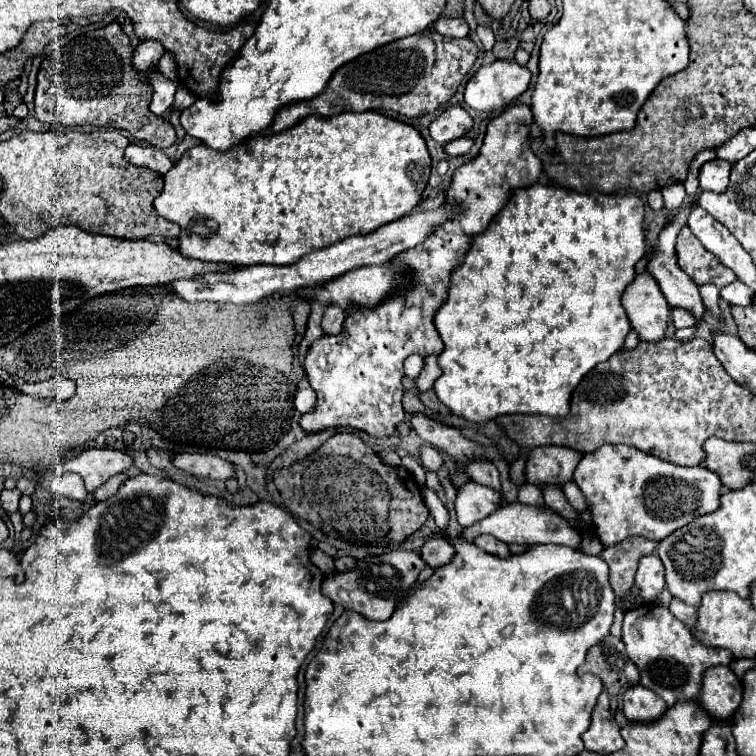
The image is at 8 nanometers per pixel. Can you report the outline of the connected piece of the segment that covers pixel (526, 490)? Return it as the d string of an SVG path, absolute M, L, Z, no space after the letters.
M522 485L520 493L518 493L518 499L524 501L524 505L532 505L532 507L538 507L538 509L546 507L542 491L538 487L532 487L532 485Z

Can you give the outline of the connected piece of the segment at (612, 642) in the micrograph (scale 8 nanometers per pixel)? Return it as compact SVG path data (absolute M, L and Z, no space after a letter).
M608 635L588 651L582 669L600 677L600 681L604 683L604 691L608 691L610 695L612 711L616 711L620 705L620 693L628 685L638 683L638 669L628 659L622 639L616 639L612 635Z

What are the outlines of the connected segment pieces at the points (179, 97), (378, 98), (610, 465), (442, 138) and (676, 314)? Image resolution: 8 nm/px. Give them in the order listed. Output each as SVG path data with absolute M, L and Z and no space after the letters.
M180 86L175 93L173 106L175 109L183 111L190 107L195 102L195 100L196 98L194 95L192 95L192 93Z
M426 29L412 37L382 45L372 53L364 53L354 61L338 67L332 79L328 81L326 89L318 95L320 99L302 101L302 103L298 101L282 107L268 129L284 131L308 115L332 117L344 111L390 109L406 117L418 117L420 113L436 111L442 103L446 103L456 93L460 81L470 71L476 57L478 57L478 49L470 41L470 37L452 39L452 37L442 37L434 29Z
M602 445L586 453L572 479L586 497L596 537L604 547L640 535L662 541L696 517L712 513L720 505L720 479L702 465L678 467L646 455L630 445Z
M452 105L430 123L430 135L438 143L450 143L458 137L464 137L470 127L472 117L466 113L466 109L462 109L460 105Z
M672 309L672 323L674 323L676 329L692 327L694 325L694 317L684 309Z

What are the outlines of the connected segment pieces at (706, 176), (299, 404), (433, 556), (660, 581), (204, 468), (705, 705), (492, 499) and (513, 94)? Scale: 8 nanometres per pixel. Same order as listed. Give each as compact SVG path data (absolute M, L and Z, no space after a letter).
M714 159L708 161L702 169L700 169L700 187L704 191L724 191L728 187L728 175L730 175L732 165L728 161L722 159Z
M308 387L308 389L298 389L294 405L300 413L310 413L316 407L316 393Z
M442 537L428 539L428 541L422 545L422 559L424 559L430 567L434 567L434 569L446 565L452 557L454 557L452 545L450 545L446 539L442 539Z
M648 555L640 559L640 567L636 573L636 587L640 589L640 597L648 603L658 601L658 595L664 591L664 565L658 555Z
M174 453L172 465L196 477L210 477L210 479L226 481L228 477L234 475L230 463L212 453Z
M724 665L704 671L698 703L712 719L728 719L742 701L740 679Z
M466 481L456 499L458 523L462 527L474 525L476 521L482 521L484 517L488 517L488 513L494 513L500 507L502 507L500 491L478 485L474 481Z
M494 61L470 77L464 101L474 111L498 111L512 105L528 89L530 79L532 73L516 61Z

